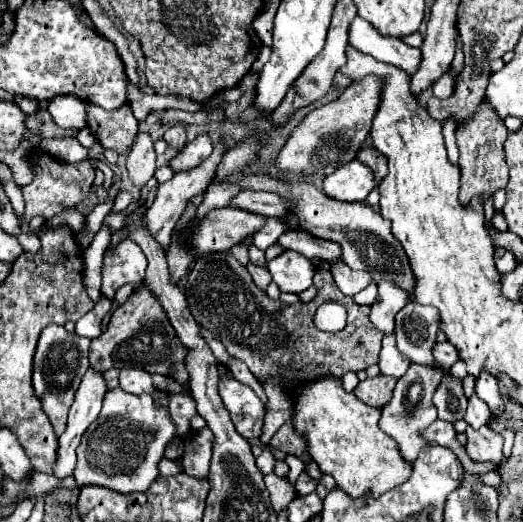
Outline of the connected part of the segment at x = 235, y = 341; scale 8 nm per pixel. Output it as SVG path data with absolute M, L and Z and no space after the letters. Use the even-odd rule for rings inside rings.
M229 252L204 254L196 263L183 287L193 318L205 330L215 334L231 356L241 358L265 386L267 414L261 442L267 444L279 426L291 420L291 398L285 392L289 382L313 380L327 374L341 378L345 372L357 372L377 364L383 336L369 322L369 306L359 306L349 296L345 296L337 288L331 272L317 270L315 278L321 278L321 284L317 282L315 286L323 302L335 300L347 308L347 326L341 332L321 332L315 328L313 314L319 306L319 300L295 306L271 300L265 290L255 286L247 268L239 264ZM275 374L283 378L283 384L271 382Z

